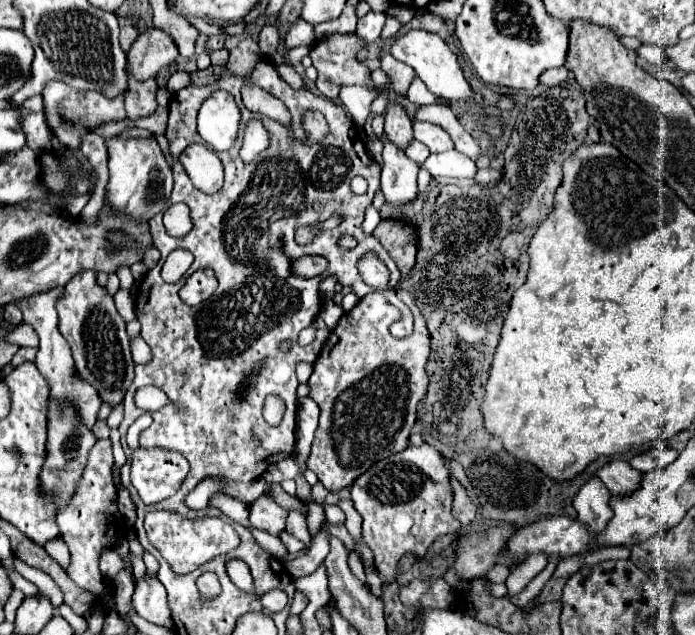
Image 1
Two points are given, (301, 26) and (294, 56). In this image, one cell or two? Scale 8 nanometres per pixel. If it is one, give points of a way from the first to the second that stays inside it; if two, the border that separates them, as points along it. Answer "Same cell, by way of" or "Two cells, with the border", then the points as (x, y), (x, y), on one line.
Two cells, with the border (291, 47), (309, 45), (313, 43)

